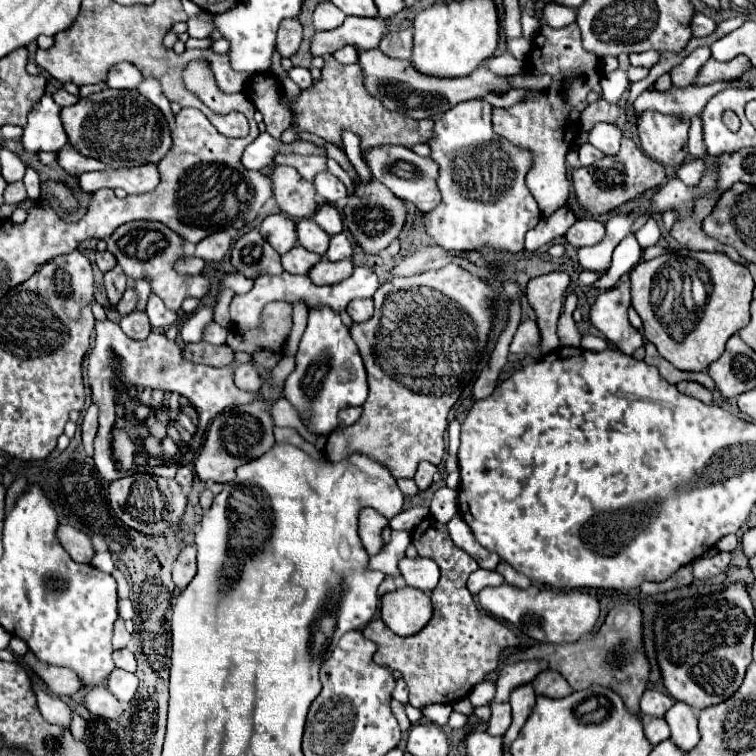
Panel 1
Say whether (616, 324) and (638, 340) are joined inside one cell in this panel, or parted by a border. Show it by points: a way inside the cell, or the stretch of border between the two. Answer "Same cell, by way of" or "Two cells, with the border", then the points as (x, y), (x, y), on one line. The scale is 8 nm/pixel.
Same cell, by way of (628, 330)

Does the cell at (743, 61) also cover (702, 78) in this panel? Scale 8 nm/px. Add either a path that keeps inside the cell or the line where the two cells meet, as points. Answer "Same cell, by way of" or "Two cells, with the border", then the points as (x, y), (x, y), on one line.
Same cell, by way of (723, 68)

